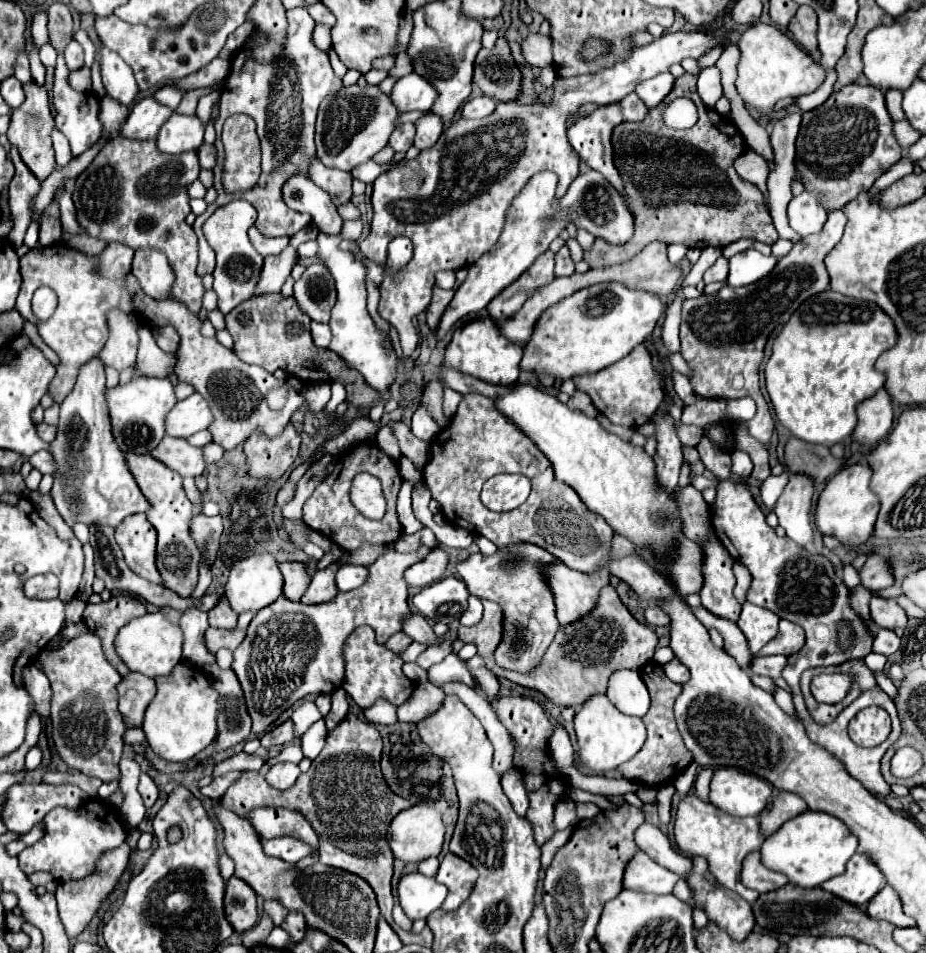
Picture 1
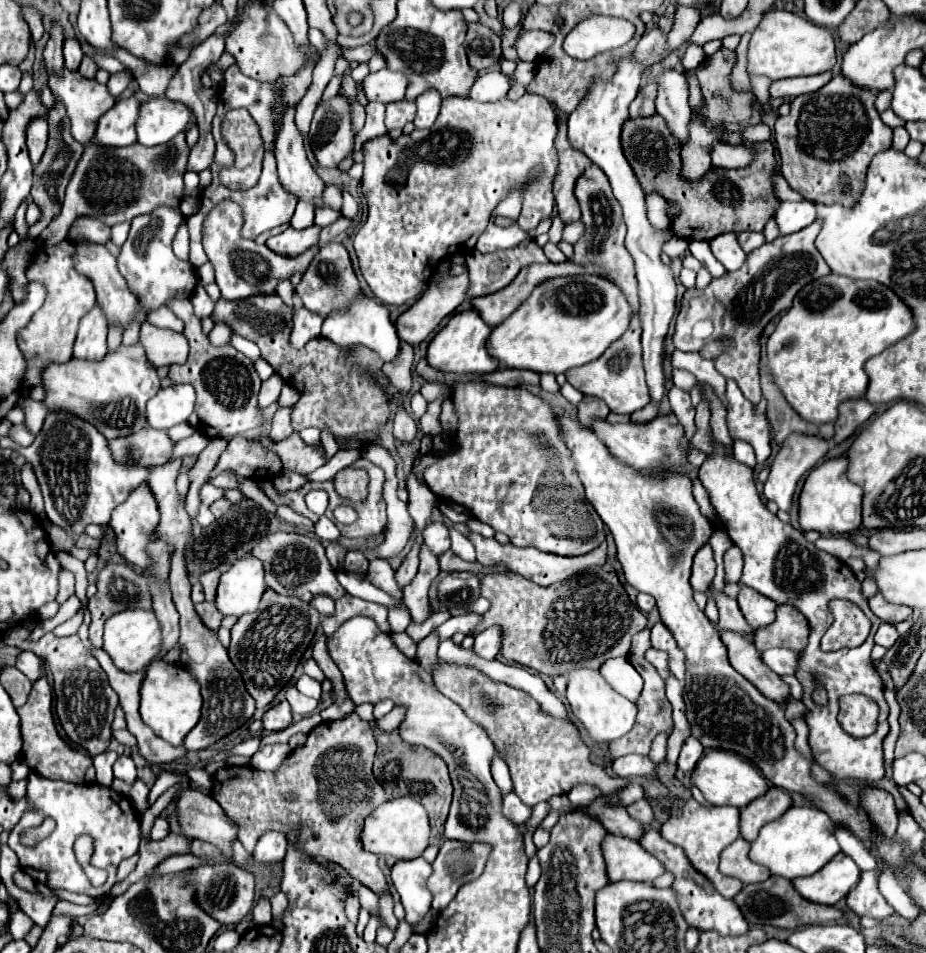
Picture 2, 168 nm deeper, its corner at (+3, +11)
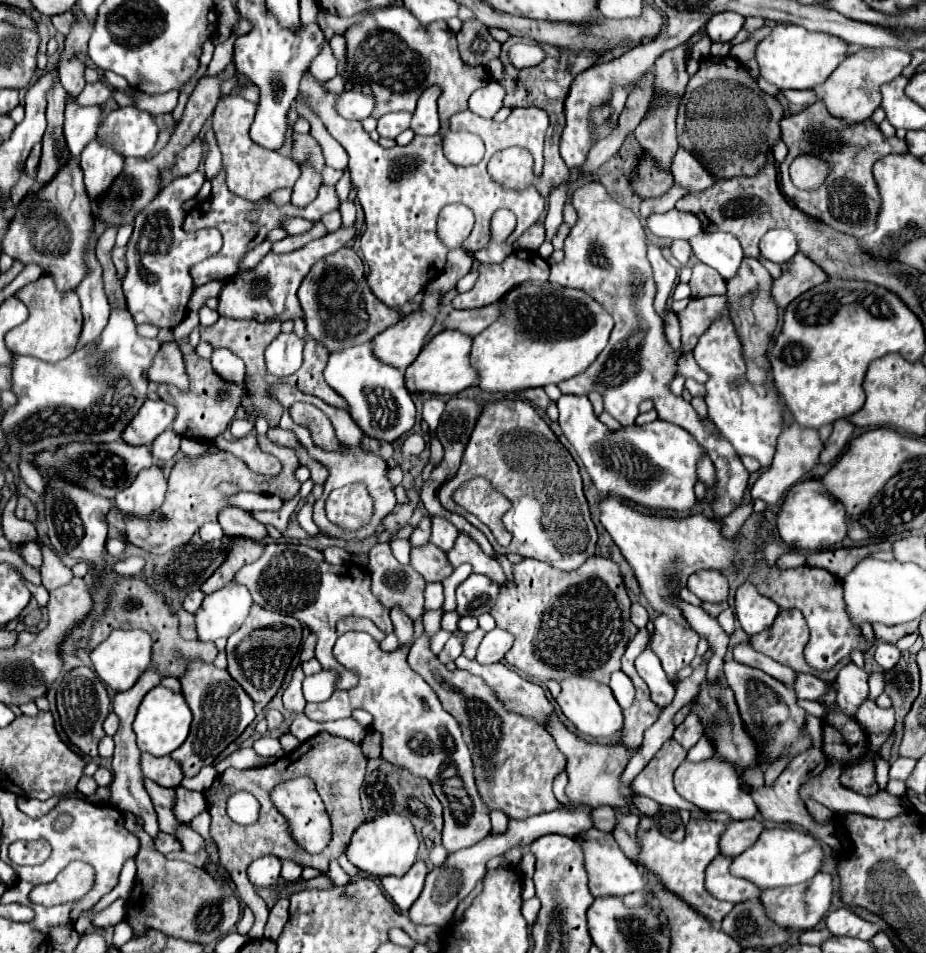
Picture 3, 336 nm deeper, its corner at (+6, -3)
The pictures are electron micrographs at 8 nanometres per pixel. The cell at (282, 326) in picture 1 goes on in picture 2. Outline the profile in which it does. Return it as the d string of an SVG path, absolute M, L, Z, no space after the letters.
M278 294L254 296L254 298L246 298L246 300L234 300L234 302L220 298L216 302L212 316L214 316L214 322L222 320L232 328L232 332L252 340L262 350L262 358L276 370L276 374L280 374L288 384L292 384L302 394L300 400L294 404L294 412L292 412L292 428L294 430L304 430L310 426L330 428L338 440L350 440L350 438L356 438L358 434L362 434L366 430L380 428L388 420L388 416L390 416L388 384L390 382L382 374L384 362L370 348L354 346L352 360L346 356L346 352L338 344L334 344L328 338L314 338L300 350L292 348L288 342L290 342L294 306L286 306Z

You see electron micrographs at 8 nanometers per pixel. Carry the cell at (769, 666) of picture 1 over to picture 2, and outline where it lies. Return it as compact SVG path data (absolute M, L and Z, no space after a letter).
M768 648L762 652L762 662L776 674L794 674L798 654L786 648Z

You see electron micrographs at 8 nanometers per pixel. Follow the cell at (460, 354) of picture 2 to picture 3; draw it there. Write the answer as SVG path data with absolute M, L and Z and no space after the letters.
M455 330L439 332L425 344L419 356L405 370L405 388L411 394L421 394L421 392L447 394L447 396L459 394L461 390L473 386L477 380L477 372L469 366L469 352L471 352L469 336Z

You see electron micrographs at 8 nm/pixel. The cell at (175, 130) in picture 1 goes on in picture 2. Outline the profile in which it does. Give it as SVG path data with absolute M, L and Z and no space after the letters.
M150 98L142 104L138 118L138 142L144 146L158 146L184 132L190 122L190 108L168 98Z

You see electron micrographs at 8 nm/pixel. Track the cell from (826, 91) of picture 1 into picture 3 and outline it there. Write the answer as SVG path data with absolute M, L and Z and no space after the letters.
M783 90L783 94L785 94L785 98L787 98L791 104L797 104L797 106L811 104L811 102L815 100L811 90Z

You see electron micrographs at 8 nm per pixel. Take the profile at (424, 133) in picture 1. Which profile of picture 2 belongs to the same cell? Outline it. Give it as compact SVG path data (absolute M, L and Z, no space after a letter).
M428 90L426 94L420 94L414 102L418 106L414 126L416 128L430 128L440 114L440 104L442 104L440 94L436 90Z

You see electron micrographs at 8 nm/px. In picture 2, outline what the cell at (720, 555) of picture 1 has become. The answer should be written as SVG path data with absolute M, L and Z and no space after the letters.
M710 586L710 592L712 592L712 596L716 600L716 606L720 610L720 622L718 622L720 630L734 630L734 632L742 632L742 634L754 634L754 630L750 630L750 626L746 626L744 616L740 612L740 606L738 606L736 600L726 596L724 592L718 592L714 586Z

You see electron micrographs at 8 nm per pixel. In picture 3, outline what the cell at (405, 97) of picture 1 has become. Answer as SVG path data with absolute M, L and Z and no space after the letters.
M345 90L339 94L335 108L347 120L365 120L375 108L375 98L365 96L361 90Z

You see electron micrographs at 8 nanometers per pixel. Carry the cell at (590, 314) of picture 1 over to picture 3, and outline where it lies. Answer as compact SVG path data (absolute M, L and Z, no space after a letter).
M551 282L519 284L499 304L499 318L473 338L469 354L471 366L479 372L479 388L483 392L523 392L527 388L559 384L593 364L597 354L607 346L613 320L611 316L581 290L563 288Z

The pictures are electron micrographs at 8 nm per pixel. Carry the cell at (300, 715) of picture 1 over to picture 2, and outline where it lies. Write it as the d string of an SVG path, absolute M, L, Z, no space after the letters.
M302 676L298 682L296 682L296 690L304 696L310 696L310 698L316 698L320 700L320 684L316 680L312 680L310 676Z

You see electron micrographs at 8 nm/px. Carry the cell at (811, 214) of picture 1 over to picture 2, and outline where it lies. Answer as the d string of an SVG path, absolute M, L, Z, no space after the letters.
M782 202L774 214L776 224L780 234L794 234L798 230L802 230L804 226L812 224L816 220L816 204L814 202Z

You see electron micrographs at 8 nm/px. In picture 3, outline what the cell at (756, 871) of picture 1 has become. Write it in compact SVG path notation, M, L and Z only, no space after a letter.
M719 854L707 866L707 870L705 870L707 892L711 892L711 896L715 896L719 900L727 900L727 902L733 902L733 904L759 898L761 890L755 884L751 884L749 880L731 876L729 874L729 864L731 864L731 858Z

